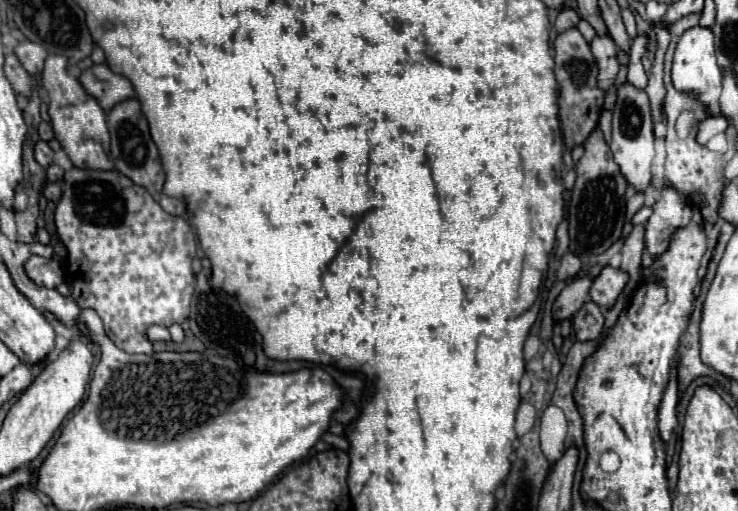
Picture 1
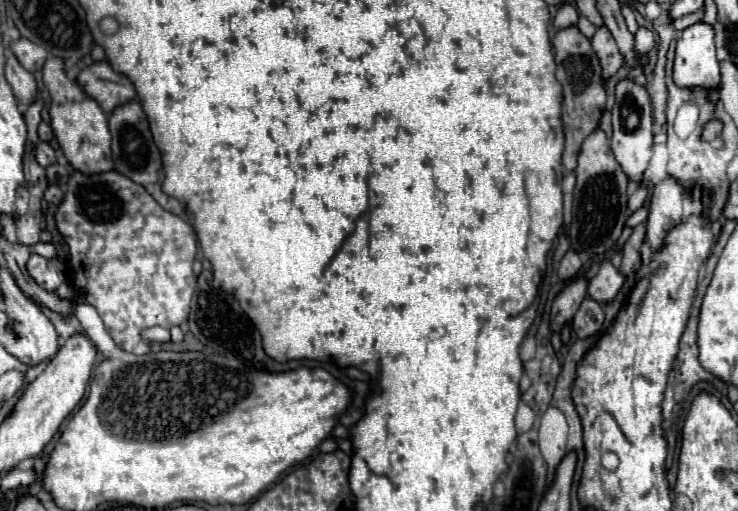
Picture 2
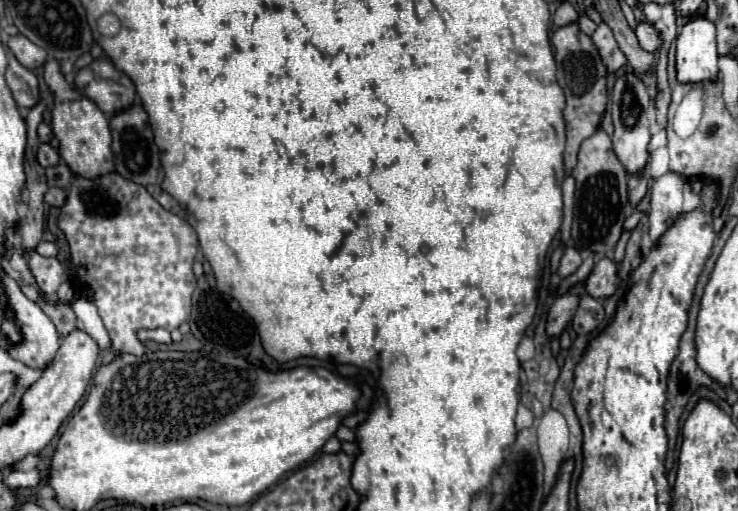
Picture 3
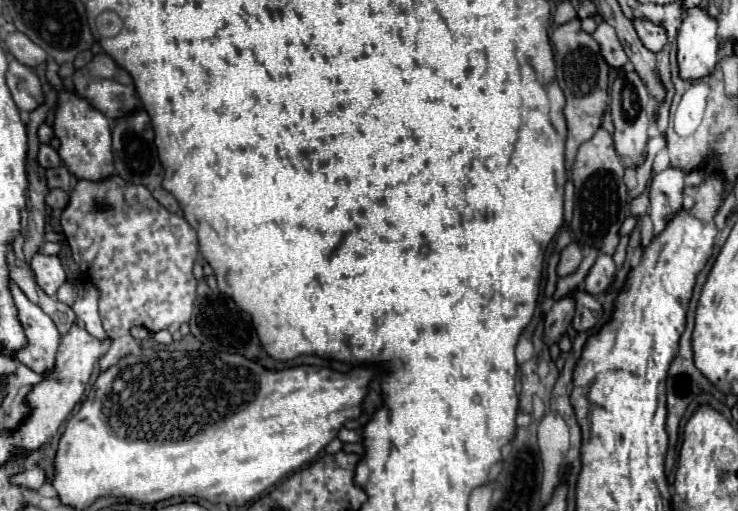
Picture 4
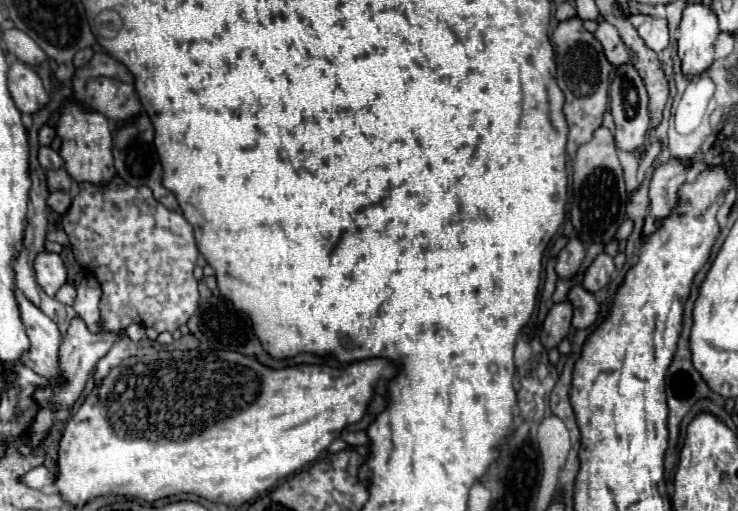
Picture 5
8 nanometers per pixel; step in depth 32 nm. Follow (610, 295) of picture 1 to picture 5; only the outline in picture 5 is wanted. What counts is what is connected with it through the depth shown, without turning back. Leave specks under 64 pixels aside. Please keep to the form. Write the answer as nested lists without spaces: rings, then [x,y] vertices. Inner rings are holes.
[[[600,252],[594,258],[594,262],[584,270],[582,286],[588,292],[598,292],[600,288],[604,288],[608,284],[612,272],[614,272],[614,260],[612,260],[612,256],[608,256],[606,252]]]

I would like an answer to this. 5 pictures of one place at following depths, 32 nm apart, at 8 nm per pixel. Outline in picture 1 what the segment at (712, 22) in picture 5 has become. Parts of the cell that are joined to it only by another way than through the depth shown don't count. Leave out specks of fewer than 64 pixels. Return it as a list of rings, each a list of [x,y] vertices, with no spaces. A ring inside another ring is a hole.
[[[694,26],[694,28],[688,28],[680,36],[680,40],[676,44],[676,54],[674,54],[672,82],[674,82],[676,90],[696,94],[704,102],[704,106],[708,108],[710,114],[720,114],[718,98],[720,98],[720,92],[722,92],[722,72],[720,72],[720,68],[716,64],[714,36],[712,36],[710,28]]]

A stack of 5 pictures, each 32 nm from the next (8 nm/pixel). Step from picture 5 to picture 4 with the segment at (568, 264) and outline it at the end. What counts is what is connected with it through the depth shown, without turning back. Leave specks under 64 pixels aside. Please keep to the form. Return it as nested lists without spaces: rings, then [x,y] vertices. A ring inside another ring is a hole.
[[[572,242],[568,244],[562,252],[560,252],[560,262],[558,262],[558,276],[568,276],[568,274],[574,274],[578,270],[582,262],[582,248],[578,242]]]

